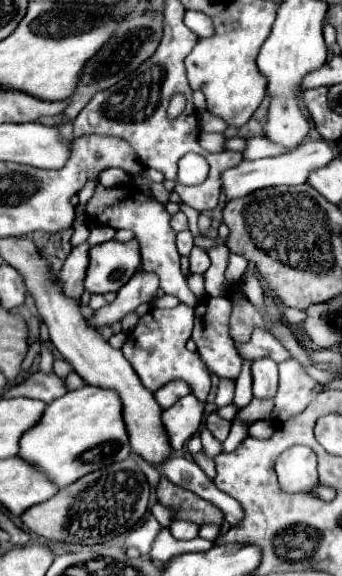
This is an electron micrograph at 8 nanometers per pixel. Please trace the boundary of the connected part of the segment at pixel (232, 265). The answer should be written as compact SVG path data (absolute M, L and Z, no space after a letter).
M231 253L231 257L229 257L229 265L227 265L227 273L225 273L227 281L229 281L229 283L241 281L245 267L247 267L247 261L245 261L241 255L233 255L233 253Z

